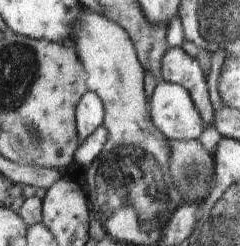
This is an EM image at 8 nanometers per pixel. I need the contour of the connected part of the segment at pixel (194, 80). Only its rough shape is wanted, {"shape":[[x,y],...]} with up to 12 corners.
{"shape":[[181,47],[163,55],[161,80],[183,86],[204,130],[212,125],[205,74]]}

